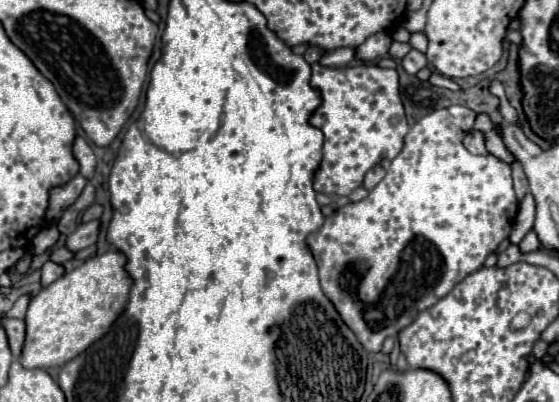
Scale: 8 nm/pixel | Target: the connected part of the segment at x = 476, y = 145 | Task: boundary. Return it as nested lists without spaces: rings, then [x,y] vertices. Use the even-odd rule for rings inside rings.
[[[472,130],[472,132],[464,138],[464,146],[466,146],[468,152],[472,152],[472,154],[488,154],[486,142],[484,142],[484,134],[482,134],[480,130]]]

